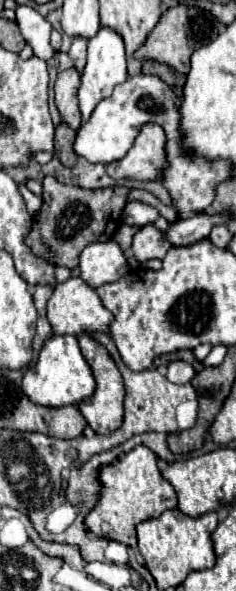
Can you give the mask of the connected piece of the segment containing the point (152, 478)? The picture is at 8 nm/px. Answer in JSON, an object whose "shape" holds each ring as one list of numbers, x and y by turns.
{"shape":[[135,446,129,454,119,456,115,462,99,466,97,480,101,484,99,502,85,516,85,528,95,536,123,542,133,550,137,550,135,526,139,522,159,516,163,510,177,508,177,494,173,486,163,480,157,468,157,454,147,446]]}

